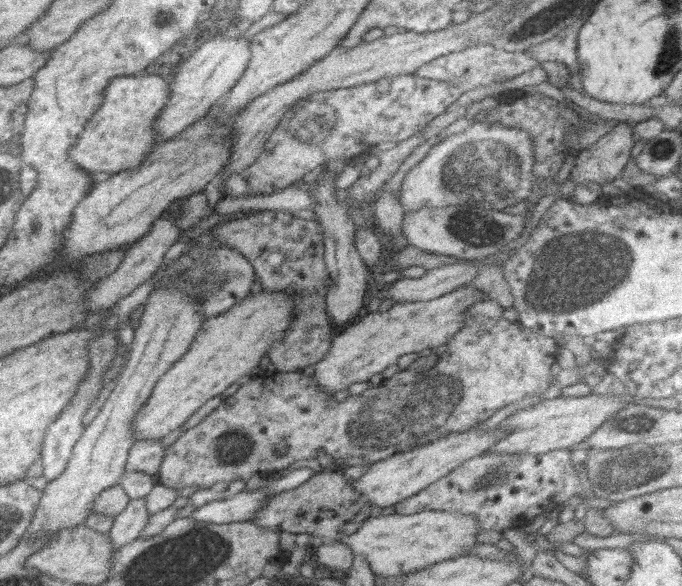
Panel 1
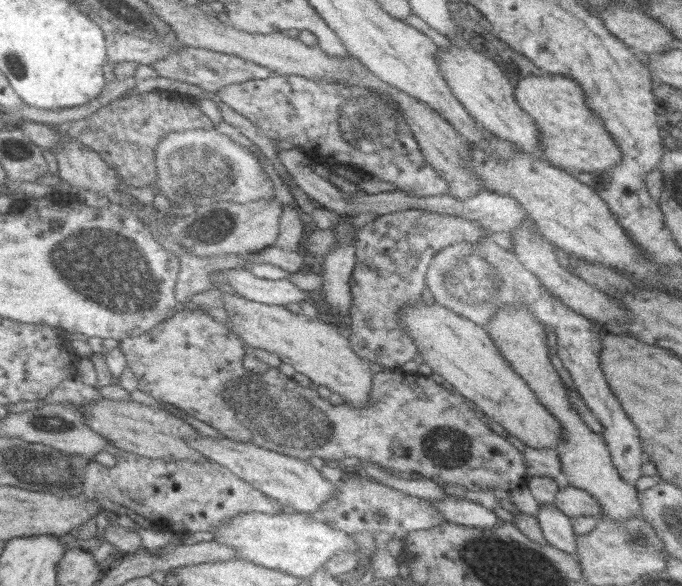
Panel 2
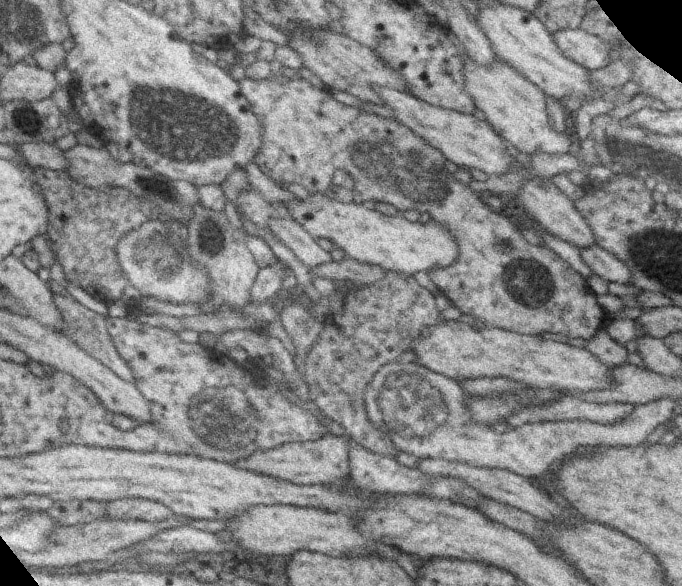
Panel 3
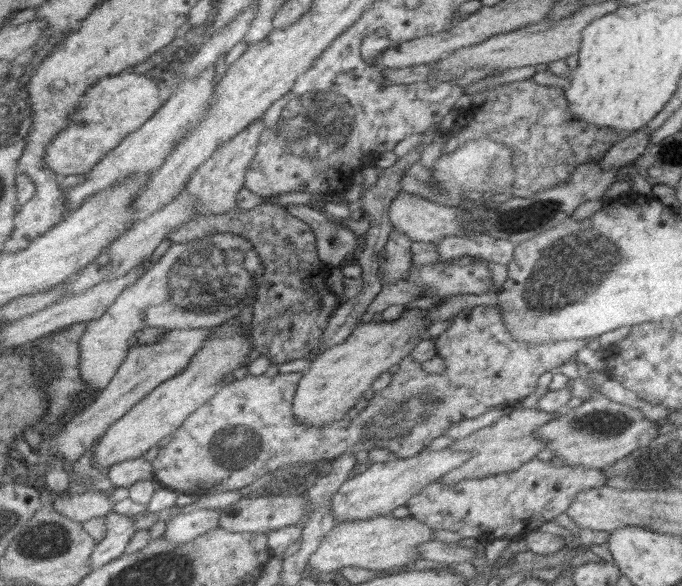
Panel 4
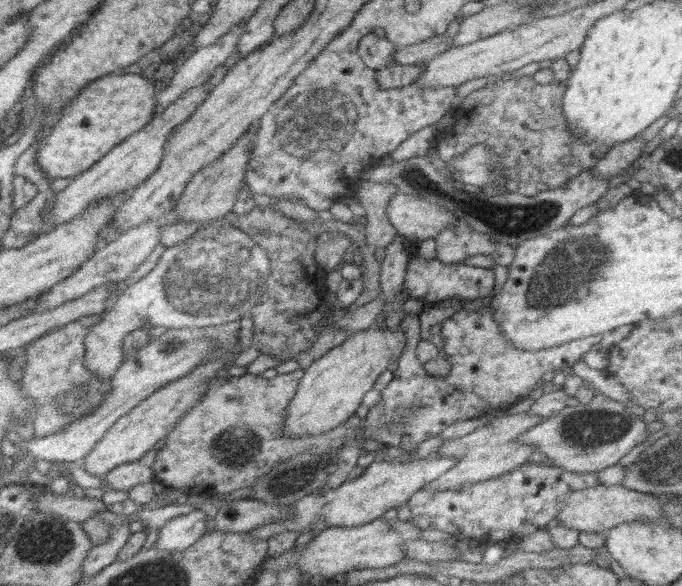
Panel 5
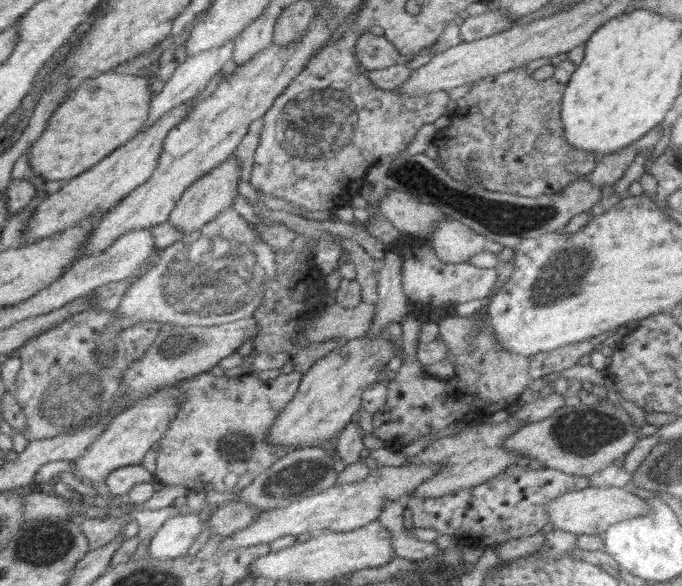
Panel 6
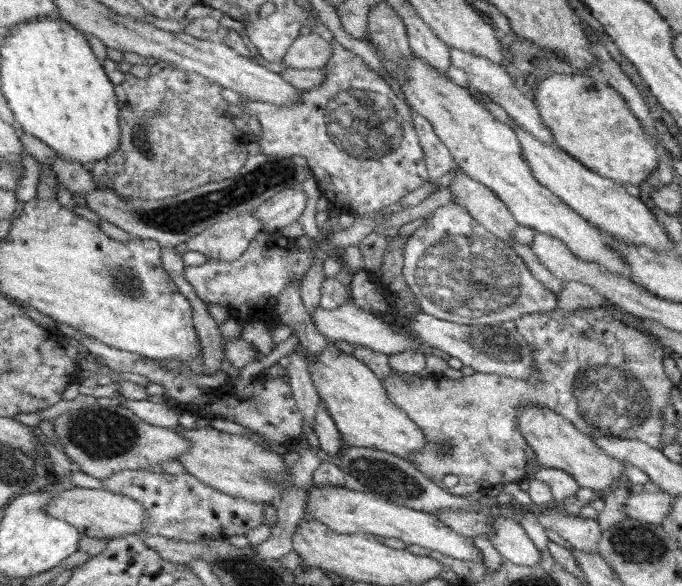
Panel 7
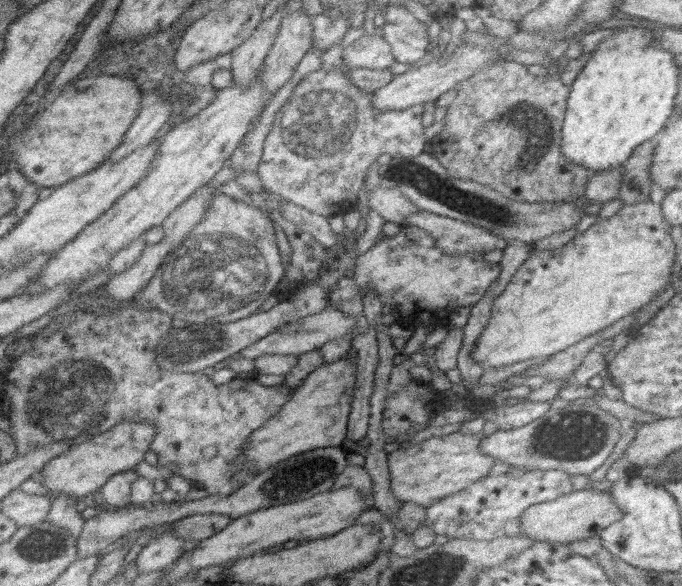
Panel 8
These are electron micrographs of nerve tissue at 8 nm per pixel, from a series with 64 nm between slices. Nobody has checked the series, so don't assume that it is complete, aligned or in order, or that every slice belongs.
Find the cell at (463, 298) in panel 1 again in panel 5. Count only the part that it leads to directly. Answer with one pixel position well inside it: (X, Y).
(332, 390)

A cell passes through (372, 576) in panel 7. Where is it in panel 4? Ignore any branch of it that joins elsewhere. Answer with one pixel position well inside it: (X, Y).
(384, 544)

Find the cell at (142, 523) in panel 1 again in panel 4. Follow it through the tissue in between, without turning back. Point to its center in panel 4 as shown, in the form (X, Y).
(120, 528)

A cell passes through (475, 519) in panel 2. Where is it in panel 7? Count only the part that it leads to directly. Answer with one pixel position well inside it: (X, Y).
(513, 545)

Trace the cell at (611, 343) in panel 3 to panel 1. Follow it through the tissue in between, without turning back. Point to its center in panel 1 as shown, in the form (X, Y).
(146, 456)

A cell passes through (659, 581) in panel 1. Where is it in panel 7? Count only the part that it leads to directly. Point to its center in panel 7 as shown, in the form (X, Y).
(29, 543)

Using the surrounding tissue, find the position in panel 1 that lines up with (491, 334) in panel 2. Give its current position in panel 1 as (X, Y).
(190, 334)

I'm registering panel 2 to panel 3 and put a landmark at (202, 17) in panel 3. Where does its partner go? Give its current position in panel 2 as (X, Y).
(37, 353)

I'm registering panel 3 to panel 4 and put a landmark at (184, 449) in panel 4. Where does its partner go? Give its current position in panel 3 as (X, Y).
(561, 321)

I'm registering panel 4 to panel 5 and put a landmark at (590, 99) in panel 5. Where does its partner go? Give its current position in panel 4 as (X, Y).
(590, 99)

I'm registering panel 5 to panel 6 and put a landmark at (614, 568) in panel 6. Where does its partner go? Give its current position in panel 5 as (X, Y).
(614, 568)

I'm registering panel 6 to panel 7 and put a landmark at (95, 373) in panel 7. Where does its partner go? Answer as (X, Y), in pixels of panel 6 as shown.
(586, 373)

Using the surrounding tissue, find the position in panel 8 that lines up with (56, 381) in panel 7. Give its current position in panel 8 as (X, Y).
(625, 381)

